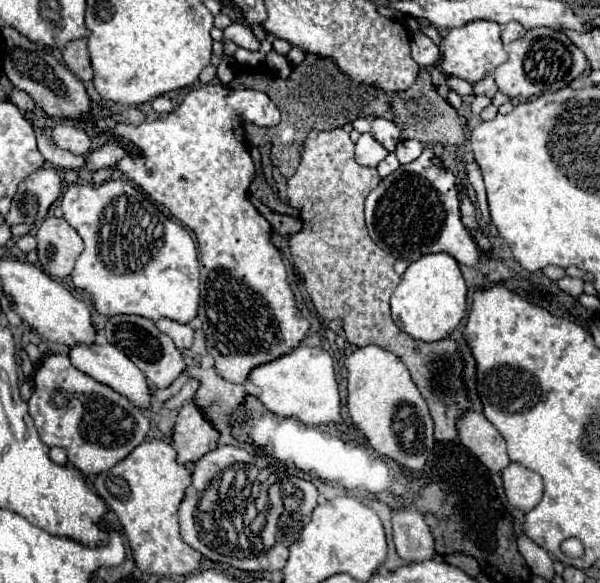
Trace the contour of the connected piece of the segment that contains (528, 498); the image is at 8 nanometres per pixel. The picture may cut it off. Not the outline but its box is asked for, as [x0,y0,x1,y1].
[502,462,544,512]

